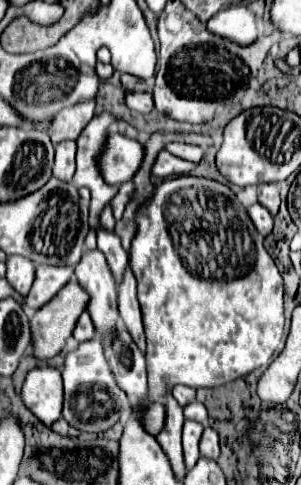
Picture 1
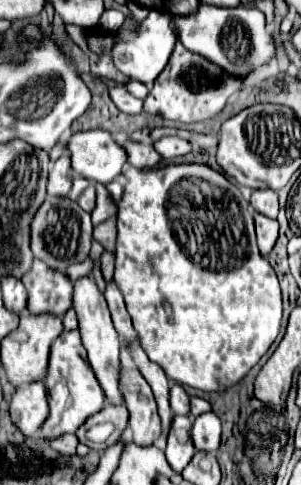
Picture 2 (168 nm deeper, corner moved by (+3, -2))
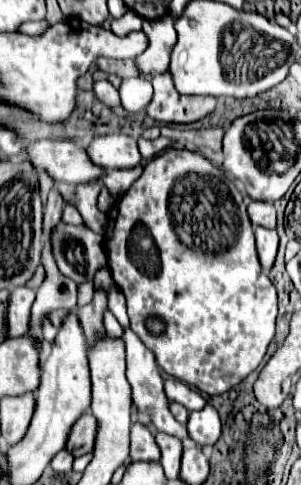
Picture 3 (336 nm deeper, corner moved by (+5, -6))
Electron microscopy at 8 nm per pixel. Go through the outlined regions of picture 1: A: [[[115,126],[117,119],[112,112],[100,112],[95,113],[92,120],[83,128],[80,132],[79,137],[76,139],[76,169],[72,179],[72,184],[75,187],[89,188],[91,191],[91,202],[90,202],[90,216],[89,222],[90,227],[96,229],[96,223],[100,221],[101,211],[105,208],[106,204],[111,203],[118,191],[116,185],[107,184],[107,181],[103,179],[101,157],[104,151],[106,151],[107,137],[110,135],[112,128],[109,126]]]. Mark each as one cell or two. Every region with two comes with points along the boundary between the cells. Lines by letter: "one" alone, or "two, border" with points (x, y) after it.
A: one

